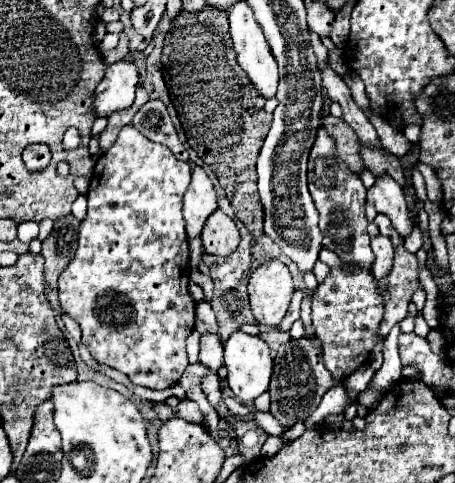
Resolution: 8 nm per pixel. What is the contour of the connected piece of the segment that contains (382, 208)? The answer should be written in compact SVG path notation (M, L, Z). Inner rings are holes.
M388 174L376 176L376 182L372 188L368 188L368 198L370 204L374 204L374 208L380 214L386 214L392 222L392 226L396 228L396 232L400 236L408 236L412 230L412 222L408 216L408 204L402 192L402 186L392 180Z

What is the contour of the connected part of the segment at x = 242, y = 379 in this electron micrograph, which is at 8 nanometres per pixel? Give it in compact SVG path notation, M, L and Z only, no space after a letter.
M242 330L232 332L232 336L224 342L224 366L228 370L228 386L240 400L254 402L256 396L268 390L272 376L272 356L268 344L260 336L250 336Z

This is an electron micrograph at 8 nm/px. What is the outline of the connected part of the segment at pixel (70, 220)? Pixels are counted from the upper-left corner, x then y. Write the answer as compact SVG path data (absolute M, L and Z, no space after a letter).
M72 214L54 222L52 234L42 242L44 256L44 272L46 272L46 296L52 308L58 308L58 276L68 266L76 252L76 236L78 236L80 220Z

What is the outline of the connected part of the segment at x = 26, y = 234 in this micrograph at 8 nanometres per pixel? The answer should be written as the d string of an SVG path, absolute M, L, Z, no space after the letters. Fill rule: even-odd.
M24 222L18 226L18 238L24 244L30 244L38 236L38 224L36 222Z

